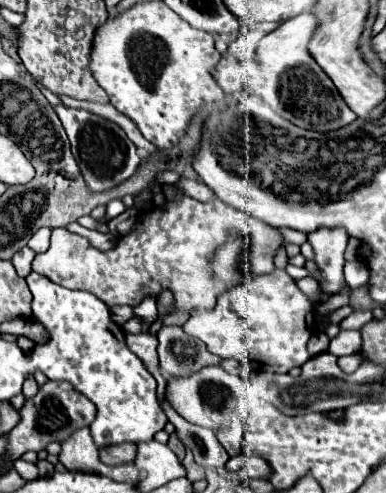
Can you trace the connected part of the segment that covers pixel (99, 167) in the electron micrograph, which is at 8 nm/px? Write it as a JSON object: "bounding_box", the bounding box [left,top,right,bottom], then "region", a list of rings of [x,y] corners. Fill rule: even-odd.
{"bounding_box":[55,106,139,192],"region":[[[57,106],[55,112],[57,112],[59,120],[63,122],[63,128],[71,142],[71,152],[73,152],[73,156],[81,168],[81,174],[85,178],[85,184],[91,192],[103,192],[103,190],[115,188],[135,174],[135,170],[139,166],[137,148],[117,124],[113,124],[105,118],[99,118],[95,114],[89,114],[85,110],[73,110],[67,106]]]}

